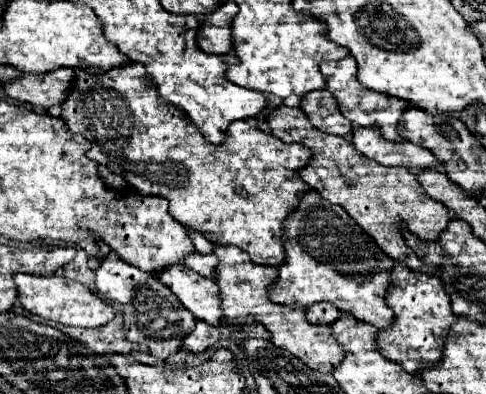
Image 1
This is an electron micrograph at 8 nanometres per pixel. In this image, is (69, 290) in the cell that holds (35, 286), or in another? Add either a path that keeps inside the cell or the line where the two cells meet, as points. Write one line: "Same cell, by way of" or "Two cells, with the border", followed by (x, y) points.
Same cell, by way of (53, 285)

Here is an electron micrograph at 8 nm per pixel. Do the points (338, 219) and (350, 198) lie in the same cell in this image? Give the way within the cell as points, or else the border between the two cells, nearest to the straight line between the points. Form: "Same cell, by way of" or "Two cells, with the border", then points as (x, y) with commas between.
Two cells, with the border (312, 190), (318, 191), (321, 197), (329, 201), (329, 203), (343, 207), (355, 220), (355, 223), (360, 225), (391, 259), (396, 261)

